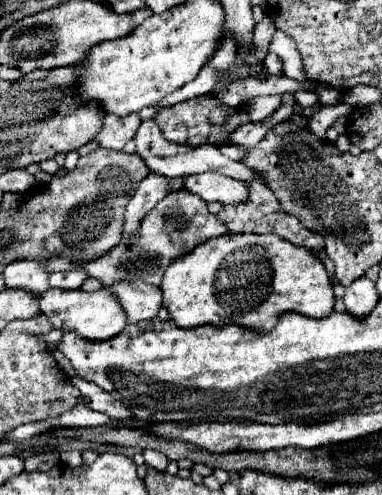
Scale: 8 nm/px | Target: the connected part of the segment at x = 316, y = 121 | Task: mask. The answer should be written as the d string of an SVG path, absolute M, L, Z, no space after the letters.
M334 103L334 105L320 105L320 109L310 117L308 127L312 133L316 133L316 139L320 139L320 143L328 143L326 139L326 129L342 115L350 115L354 107L348 103Z

